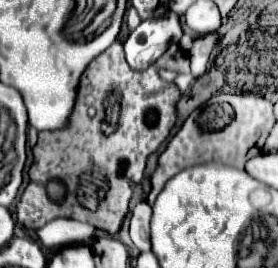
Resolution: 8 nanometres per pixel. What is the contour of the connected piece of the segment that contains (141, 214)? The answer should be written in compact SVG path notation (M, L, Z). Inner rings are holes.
M146 201L136 203L130 219L130 237L140 251L150 251L150 217L152 207Z

